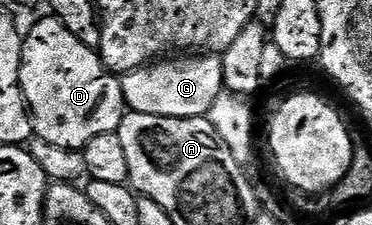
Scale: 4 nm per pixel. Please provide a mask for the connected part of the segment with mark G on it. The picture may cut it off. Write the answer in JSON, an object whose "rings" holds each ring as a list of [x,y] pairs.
{"rings":[[[177,56],[174,62],[157,60],[121,78],[126,107],[132,112],[168,118],[199,118],[208,115],[215,96],[223,93],[225,81],[220,57]]]}

